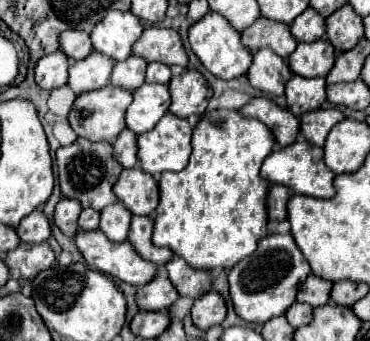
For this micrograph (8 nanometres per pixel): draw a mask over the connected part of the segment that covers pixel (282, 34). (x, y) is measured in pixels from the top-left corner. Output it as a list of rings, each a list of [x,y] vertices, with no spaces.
[[[257,18],[249,28],[245,28],[241,32],[241,42],[251,52],[257,52],[261,48],[271,48],[281,58],[287,58],[297,46],[287,24],[277,24],[265,18]]]

